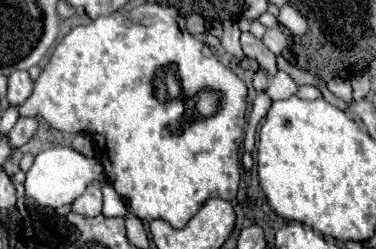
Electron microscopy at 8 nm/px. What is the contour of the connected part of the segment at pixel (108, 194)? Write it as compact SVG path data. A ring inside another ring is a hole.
M104 184L102 194L104 194L104 208L102 208L104 216L126 216L128 214L128 206L126 206L124 198L118 196L118 192L112 188L112 184Z

